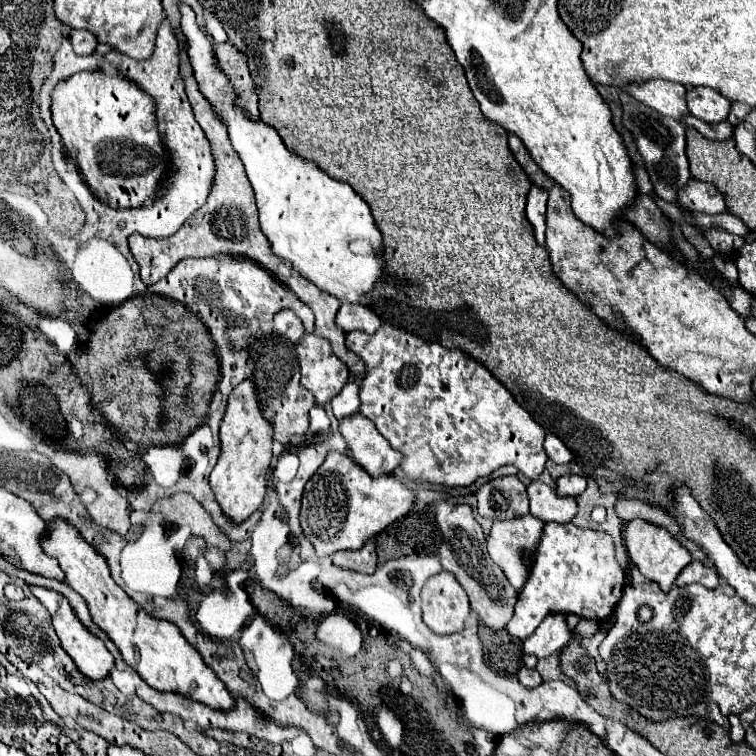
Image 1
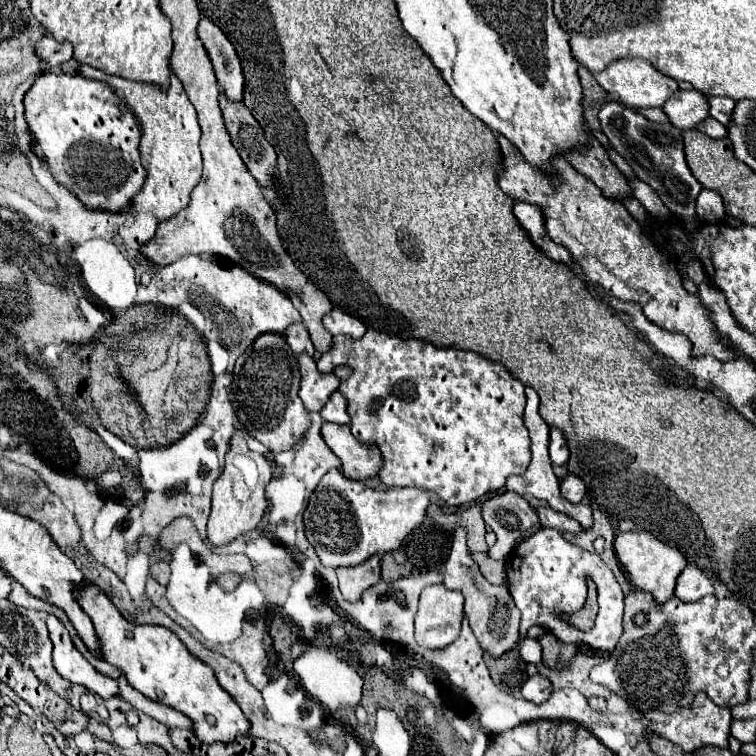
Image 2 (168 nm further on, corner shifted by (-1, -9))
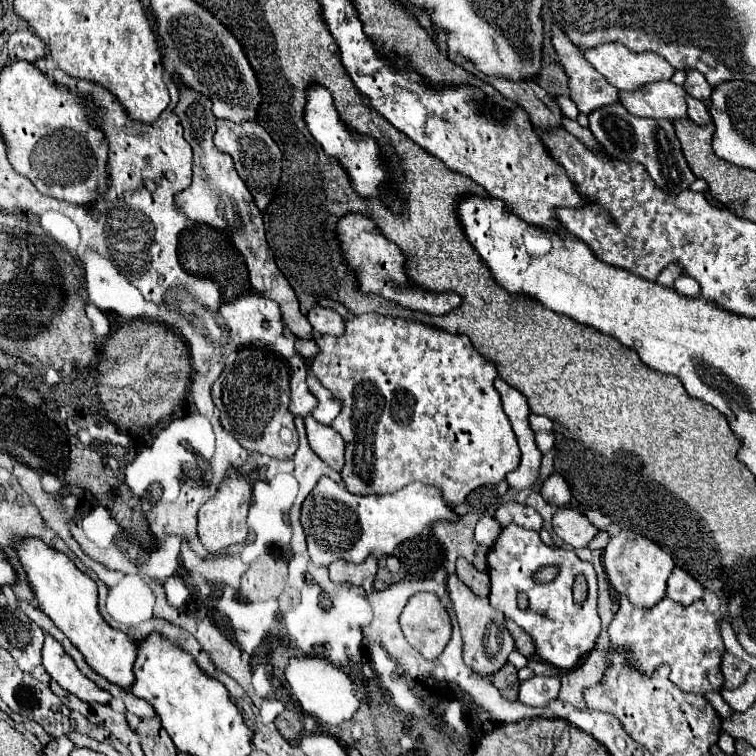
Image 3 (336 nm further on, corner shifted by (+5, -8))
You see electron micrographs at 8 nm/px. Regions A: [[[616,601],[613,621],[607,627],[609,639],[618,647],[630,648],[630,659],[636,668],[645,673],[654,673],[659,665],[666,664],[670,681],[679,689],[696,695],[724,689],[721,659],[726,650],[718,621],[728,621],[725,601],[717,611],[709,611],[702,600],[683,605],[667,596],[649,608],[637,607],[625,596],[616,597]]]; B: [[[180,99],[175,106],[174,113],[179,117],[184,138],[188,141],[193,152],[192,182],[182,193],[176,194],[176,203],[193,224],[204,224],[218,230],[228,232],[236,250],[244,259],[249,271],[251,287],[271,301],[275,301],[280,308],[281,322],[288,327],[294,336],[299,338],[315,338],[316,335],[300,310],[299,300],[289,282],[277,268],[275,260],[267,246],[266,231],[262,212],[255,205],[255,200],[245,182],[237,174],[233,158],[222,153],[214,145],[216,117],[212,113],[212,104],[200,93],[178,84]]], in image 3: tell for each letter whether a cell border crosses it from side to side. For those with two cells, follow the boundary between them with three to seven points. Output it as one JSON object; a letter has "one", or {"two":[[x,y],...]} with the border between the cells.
{"A":"one","B":"one"}

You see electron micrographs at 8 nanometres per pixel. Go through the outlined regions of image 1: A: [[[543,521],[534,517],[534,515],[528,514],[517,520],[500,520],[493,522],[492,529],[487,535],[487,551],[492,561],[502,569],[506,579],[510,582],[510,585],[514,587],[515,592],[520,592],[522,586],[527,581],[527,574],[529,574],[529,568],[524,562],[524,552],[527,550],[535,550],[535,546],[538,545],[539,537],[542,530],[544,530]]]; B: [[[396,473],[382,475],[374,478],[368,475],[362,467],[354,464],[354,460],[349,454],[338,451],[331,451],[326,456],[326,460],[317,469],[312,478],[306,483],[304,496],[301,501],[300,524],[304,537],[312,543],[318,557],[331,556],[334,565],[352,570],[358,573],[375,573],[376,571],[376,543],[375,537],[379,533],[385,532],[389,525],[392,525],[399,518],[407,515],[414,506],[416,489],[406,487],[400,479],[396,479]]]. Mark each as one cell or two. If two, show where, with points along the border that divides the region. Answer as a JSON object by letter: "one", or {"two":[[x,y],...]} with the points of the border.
{"A":"one","B":{"two":[[374,538],[370,538],[359,548],[354,550],[337,550],[331,556]]}}

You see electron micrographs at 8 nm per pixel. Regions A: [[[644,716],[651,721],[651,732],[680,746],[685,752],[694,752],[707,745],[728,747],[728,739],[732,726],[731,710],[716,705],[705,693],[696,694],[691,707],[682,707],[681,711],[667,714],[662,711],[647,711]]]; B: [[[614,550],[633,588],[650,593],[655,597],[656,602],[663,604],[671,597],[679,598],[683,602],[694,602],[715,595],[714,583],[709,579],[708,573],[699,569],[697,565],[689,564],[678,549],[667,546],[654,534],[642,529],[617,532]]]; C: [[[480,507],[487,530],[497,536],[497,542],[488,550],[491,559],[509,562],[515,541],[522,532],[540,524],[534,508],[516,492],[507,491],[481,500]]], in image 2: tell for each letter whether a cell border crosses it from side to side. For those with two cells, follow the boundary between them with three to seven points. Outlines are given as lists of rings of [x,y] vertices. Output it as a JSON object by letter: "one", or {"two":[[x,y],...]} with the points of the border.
{"A":"one","B":{"two":[[688,563],[676,578],[673,591],[674,596]]},"C":"one"}

